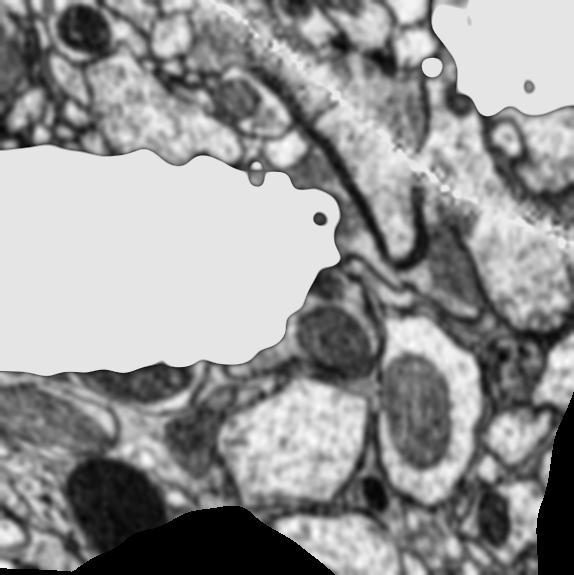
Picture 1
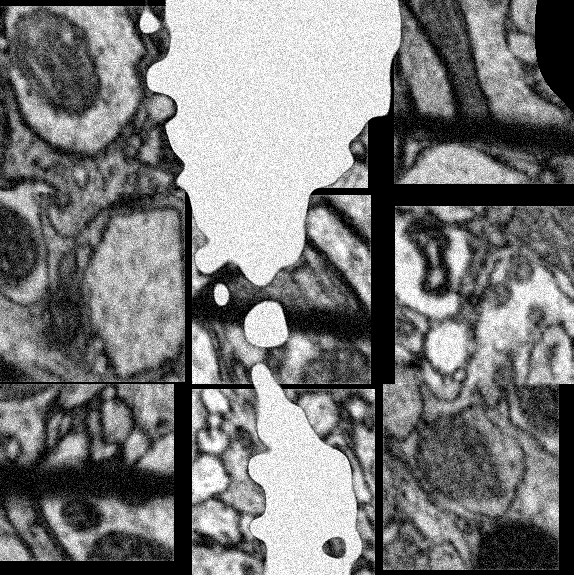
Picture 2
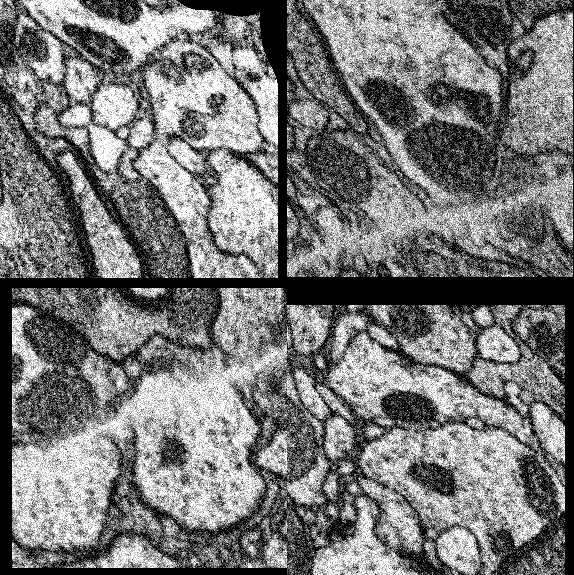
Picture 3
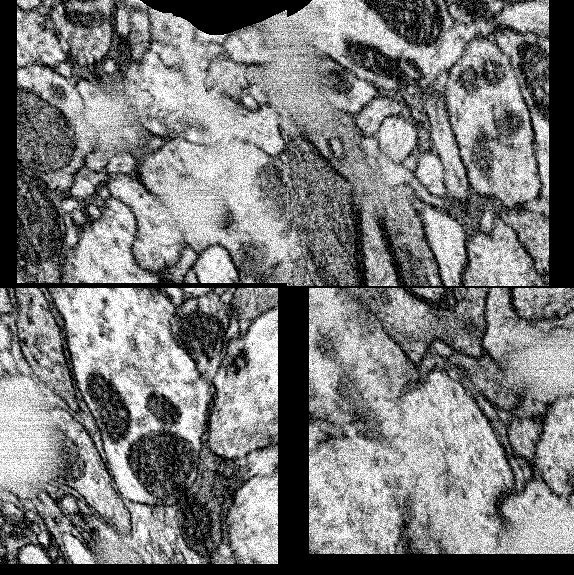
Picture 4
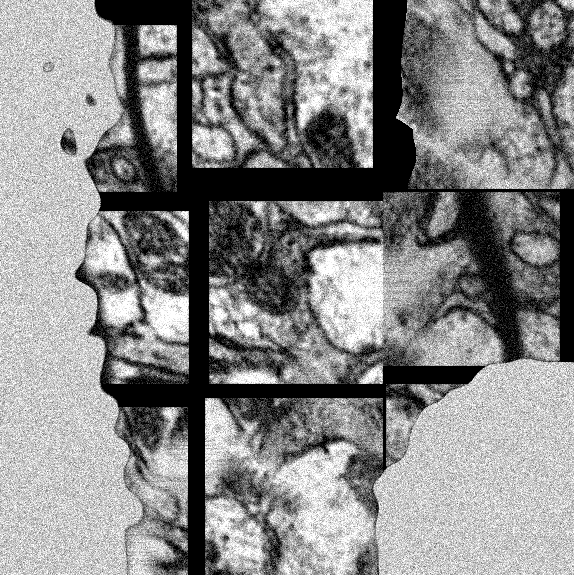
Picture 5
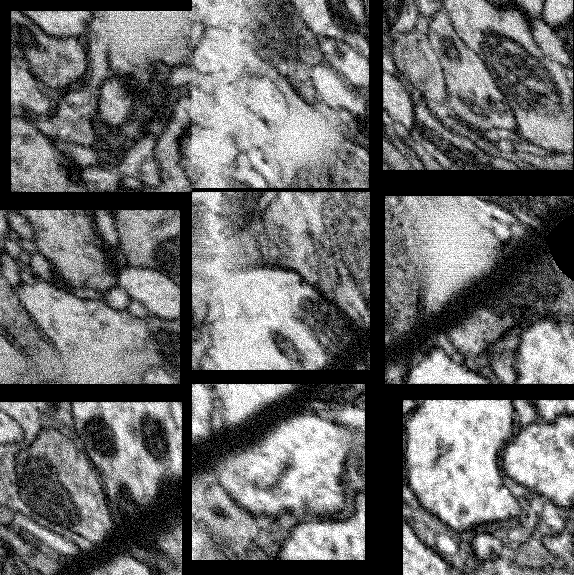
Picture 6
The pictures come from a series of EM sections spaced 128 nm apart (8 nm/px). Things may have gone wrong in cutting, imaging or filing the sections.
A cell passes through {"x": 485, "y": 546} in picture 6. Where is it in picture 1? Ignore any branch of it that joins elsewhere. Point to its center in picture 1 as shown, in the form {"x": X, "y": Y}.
{"x": 462, "y": 507}

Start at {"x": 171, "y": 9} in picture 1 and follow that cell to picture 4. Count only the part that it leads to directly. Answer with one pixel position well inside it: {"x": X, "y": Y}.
{"x": 246, "y": 46}

